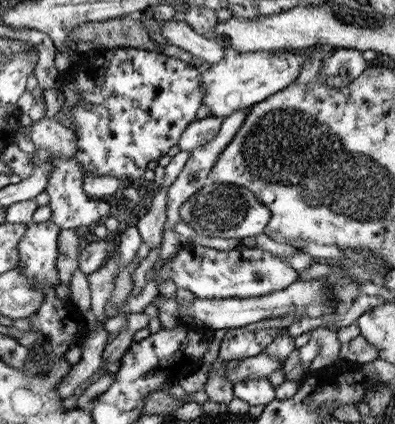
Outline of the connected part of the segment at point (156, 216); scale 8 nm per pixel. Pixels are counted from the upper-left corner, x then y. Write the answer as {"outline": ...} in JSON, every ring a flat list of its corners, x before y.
{"outline":[[166,187,154,193,150,200,150,206,145,213,138,218,135,227,141,236,141,241,151,249,160,246,161,236,163,235,163,224,166,220]]}

